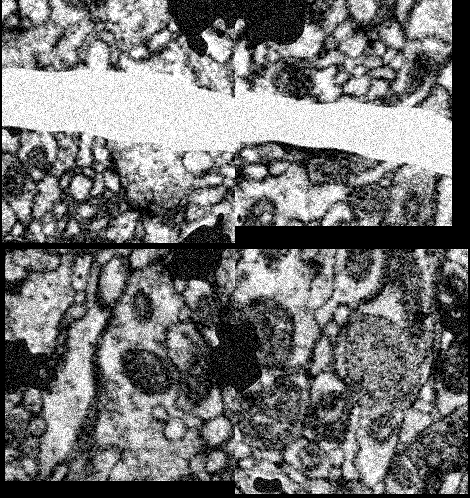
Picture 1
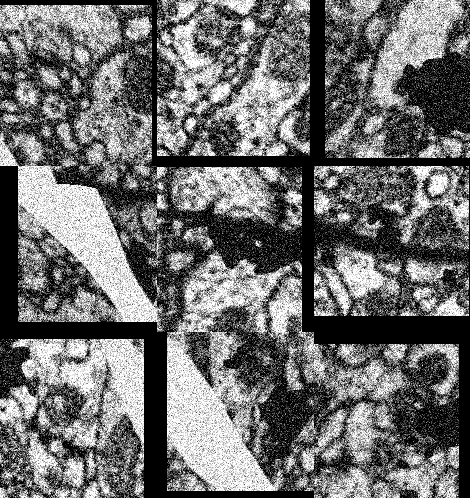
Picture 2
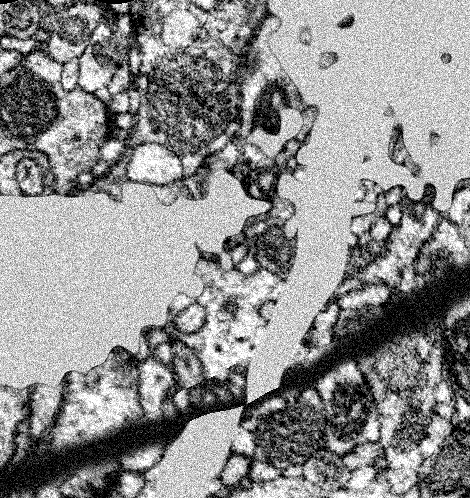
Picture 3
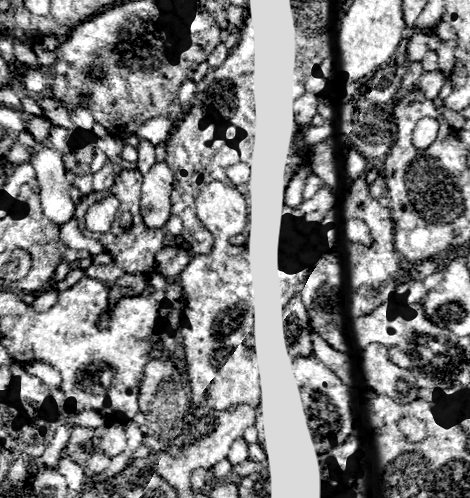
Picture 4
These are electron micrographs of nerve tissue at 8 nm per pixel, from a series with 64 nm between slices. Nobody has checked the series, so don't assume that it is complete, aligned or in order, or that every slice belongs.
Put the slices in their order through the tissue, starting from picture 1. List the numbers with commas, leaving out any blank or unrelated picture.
1, 3, 2, 4

